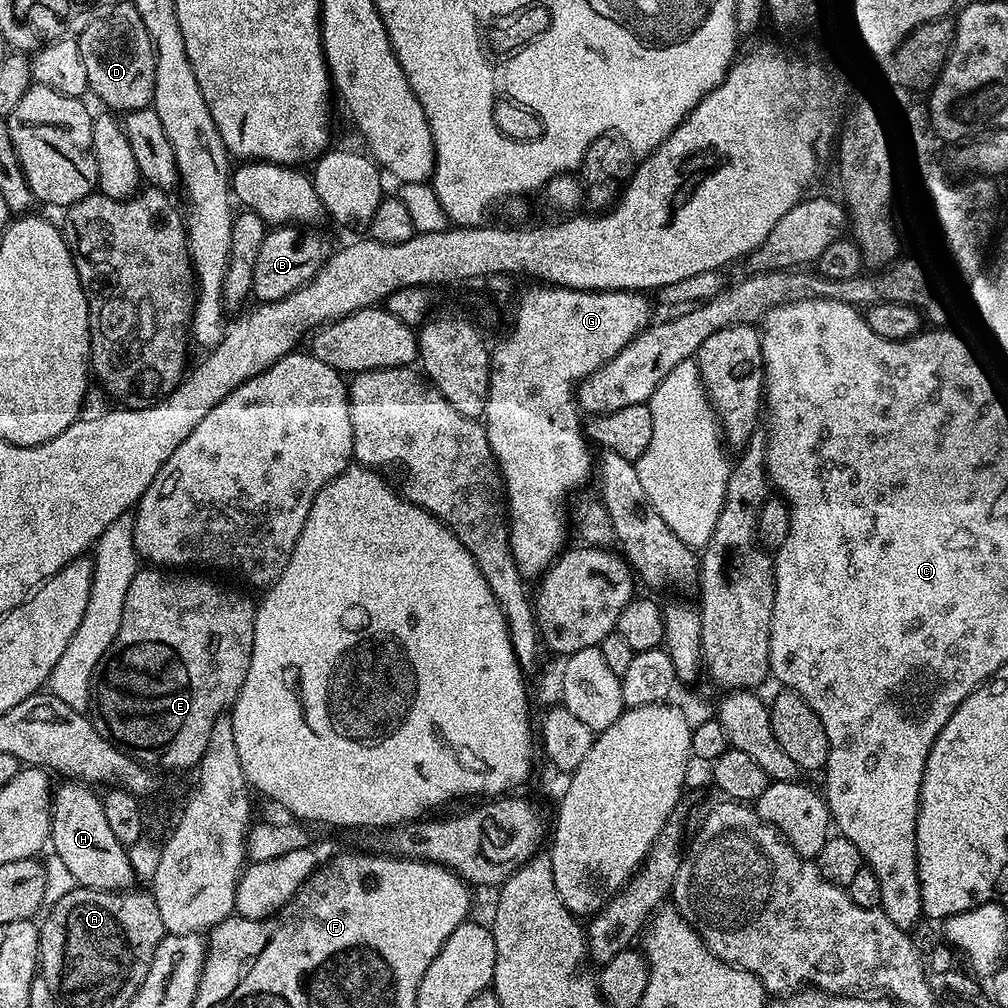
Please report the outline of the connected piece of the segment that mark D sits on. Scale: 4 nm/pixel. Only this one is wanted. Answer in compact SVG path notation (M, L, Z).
M118 2L108 12L97 15L79 33L78 43L82 66L86 68L88 92L96 95L108 107L105 109L116 114L127 114L151 105L156 49L142 22L142 14L138 14L132 3Z

